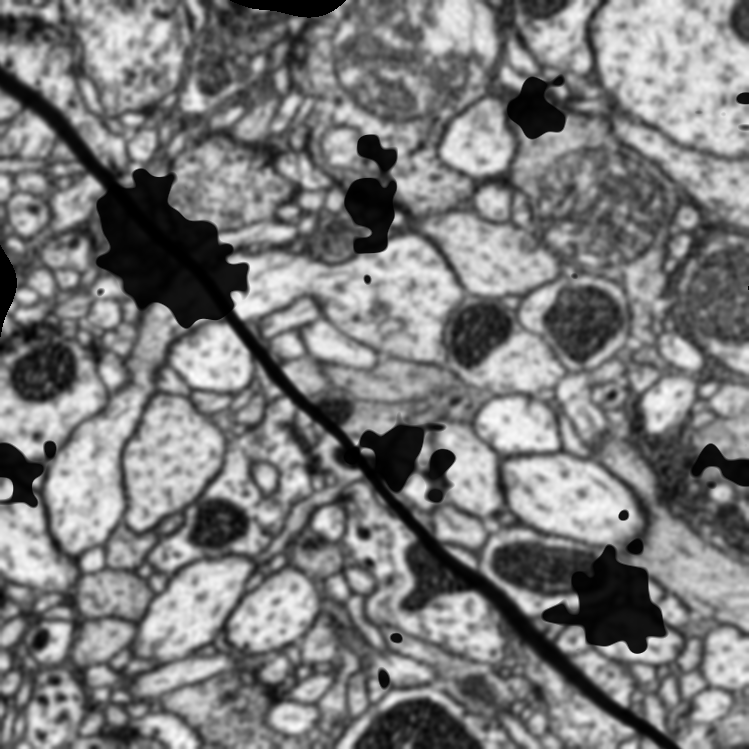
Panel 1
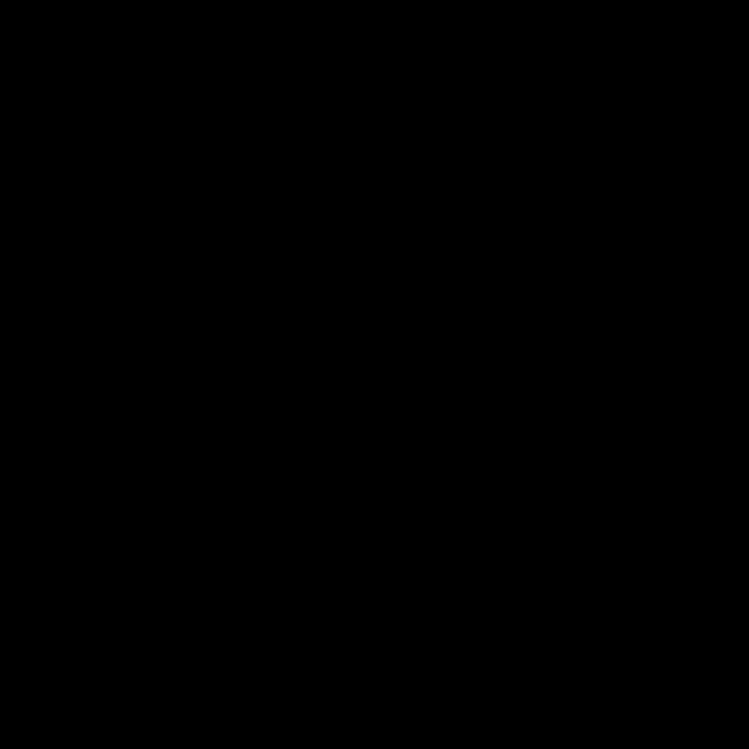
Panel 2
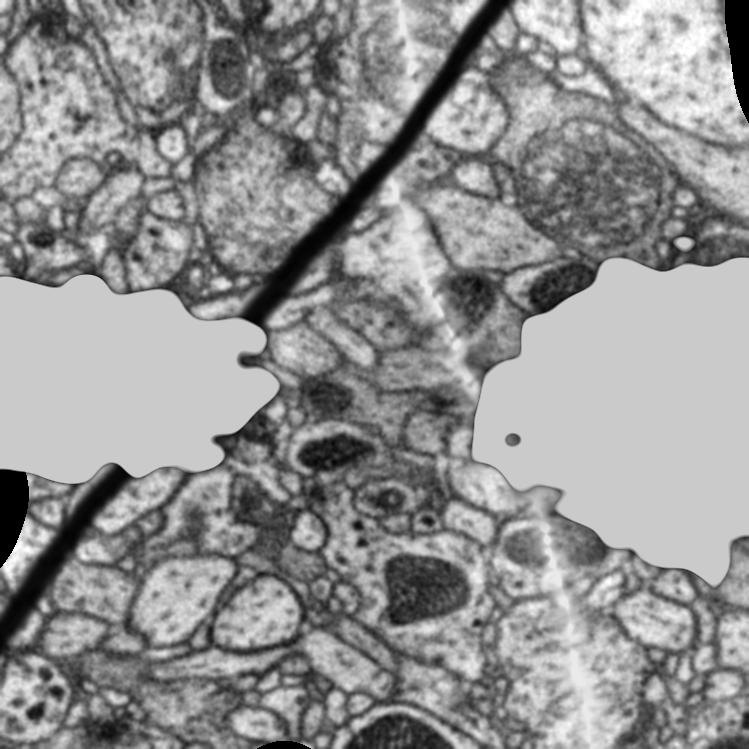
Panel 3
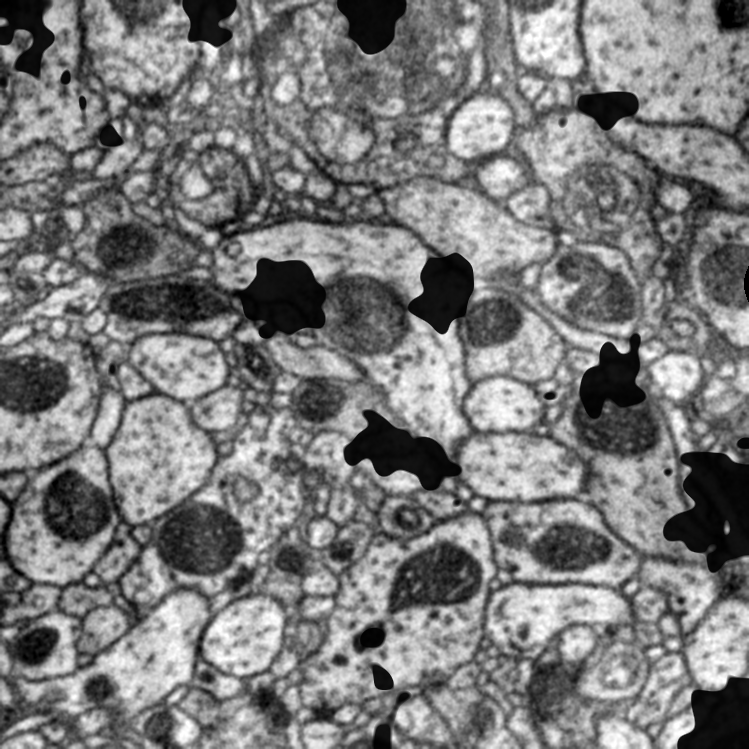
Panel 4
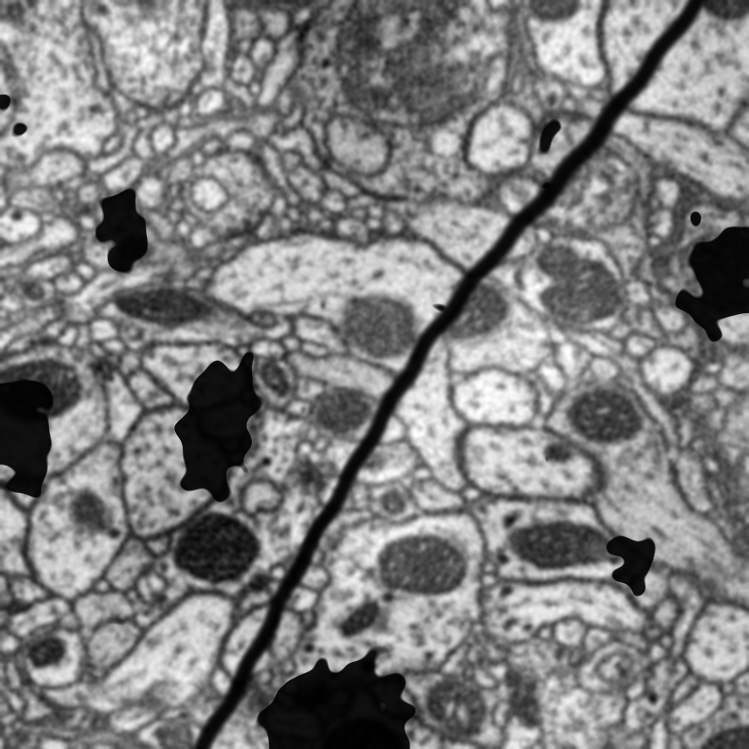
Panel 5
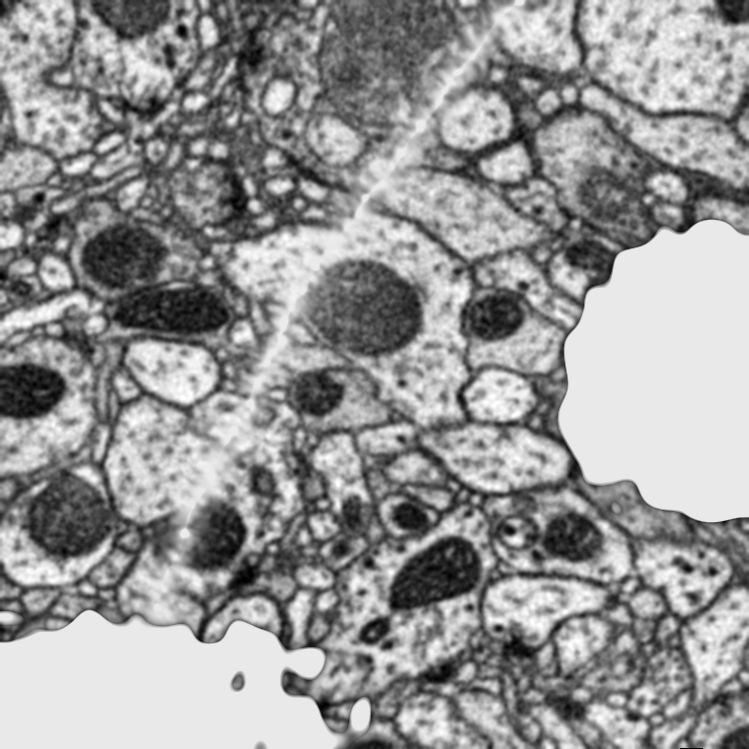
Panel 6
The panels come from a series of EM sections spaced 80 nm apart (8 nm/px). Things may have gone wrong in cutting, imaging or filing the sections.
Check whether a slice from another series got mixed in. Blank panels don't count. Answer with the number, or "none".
none

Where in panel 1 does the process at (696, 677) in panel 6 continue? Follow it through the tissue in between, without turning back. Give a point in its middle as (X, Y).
(731, 661)

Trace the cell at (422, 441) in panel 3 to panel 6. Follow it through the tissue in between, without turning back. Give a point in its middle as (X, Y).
(392, 438)

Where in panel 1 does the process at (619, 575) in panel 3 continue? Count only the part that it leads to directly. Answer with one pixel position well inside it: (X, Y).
(572, 640)

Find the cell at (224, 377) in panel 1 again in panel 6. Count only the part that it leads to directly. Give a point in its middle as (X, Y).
(181, 374)

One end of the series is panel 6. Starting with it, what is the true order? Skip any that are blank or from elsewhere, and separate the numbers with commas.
6, 4, 5, 1, 3

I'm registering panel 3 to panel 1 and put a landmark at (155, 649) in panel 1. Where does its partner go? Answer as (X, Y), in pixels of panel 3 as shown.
(131, 646)

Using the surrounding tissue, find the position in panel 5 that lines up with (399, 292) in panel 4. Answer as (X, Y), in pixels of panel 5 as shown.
(416, 303)

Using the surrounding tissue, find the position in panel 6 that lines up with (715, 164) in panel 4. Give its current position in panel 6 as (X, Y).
(719, 158)

